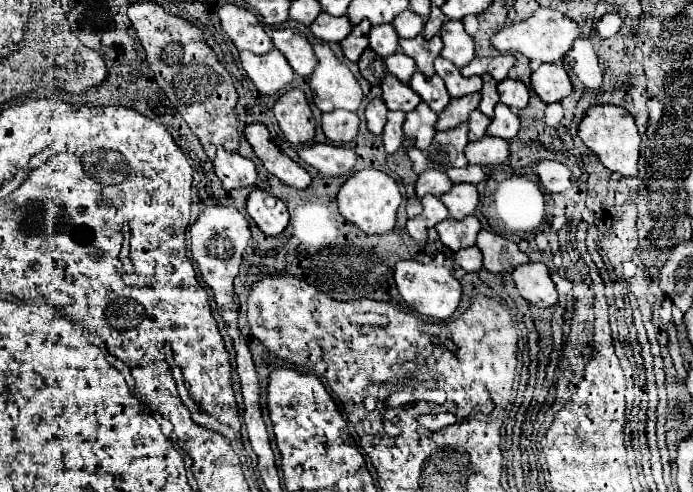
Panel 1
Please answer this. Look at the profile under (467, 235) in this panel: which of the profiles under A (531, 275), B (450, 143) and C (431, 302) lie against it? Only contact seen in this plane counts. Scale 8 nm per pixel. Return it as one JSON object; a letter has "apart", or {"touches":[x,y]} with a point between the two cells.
{"A":"apart","B":"apart","C":"apart"}

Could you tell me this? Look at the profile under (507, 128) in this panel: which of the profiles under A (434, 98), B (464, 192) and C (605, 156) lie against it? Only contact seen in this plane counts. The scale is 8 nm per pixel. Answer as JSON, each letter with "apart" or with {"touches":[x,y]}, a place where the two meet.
{"A":"apart","B":"apart","C":"apart"}

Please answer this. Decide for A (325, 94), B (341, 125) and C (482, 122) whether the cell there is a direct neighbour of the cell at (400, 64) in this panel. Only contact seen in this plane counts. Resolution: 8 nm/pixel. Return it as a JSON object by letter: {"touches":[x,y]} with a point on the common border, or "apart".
{"A":"apart","B":"apart","C":"apart"}

